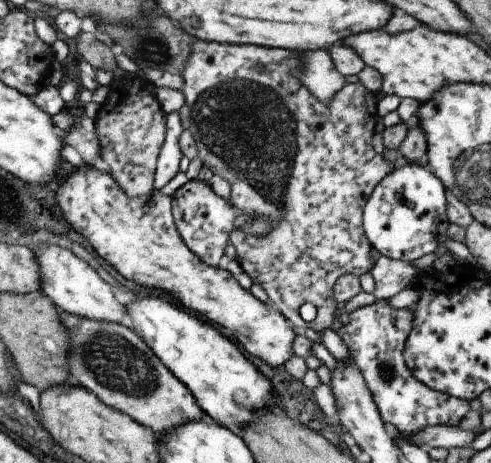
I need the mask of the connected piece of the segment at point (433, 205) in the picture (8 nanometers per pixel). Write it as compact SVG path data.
M415 163L394 169L374 188L363 208L366 238L382 256L412 263L425 254L436 253L448 240L450 221L443 182L428 167Z

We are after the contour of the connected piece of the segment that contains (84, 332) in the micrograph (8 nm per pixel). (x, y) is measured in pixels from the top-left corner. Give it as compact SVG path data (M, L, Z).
M57 308L57 311L61 314L63 325L71 330L68 359L71 375L67 380L68 384L84 387L93 392L104 404L131 416L135 421L151 428L158 436L169 433L183 424L204 418L204 412L198 406L192 391L178 380L169 368L166 368L147 342L143 341L143 338L132 328L118 323L98 322L78 315L70 315L61 308Z

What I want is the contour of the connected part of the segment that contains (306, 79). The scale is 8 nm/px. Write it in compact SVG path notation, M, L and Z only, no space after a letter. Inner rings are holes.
M326 49L304 52L299 56L299 79L322 104L329 105L339 90L346 85L346 77L338 72Z

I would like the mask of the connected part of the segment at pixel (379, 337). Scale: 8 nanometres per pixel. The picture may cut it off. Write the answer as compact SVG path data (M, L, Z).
M378 299L370 306L351 312L350 316L350 322L337 333L361 368L381 419L394 424L404 438L430 425L458 426L470 410L470 401L427 387L412 376L405 363L403 350L413 321L409 304L402 309L392 309L388 300Z

